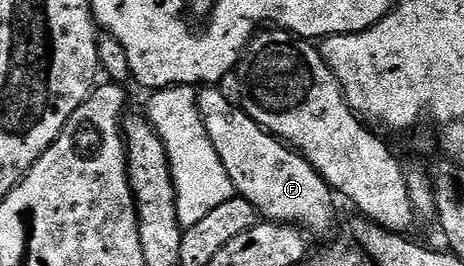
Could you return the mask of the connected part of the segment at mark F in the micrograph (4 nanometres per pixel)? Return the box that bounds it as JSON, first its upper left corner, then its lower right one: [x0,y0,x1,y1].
[198,84,335,235]

